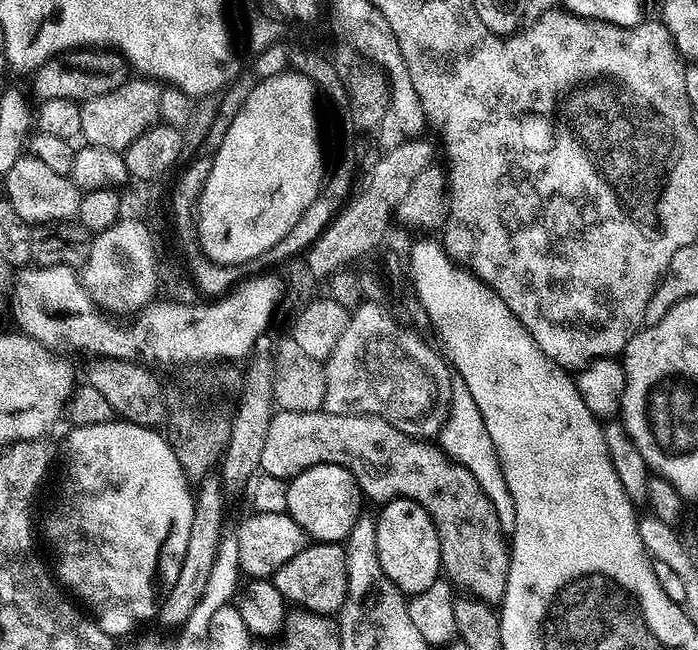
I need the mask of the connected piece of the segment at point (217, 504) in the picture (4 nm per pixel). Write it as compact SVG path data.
M216 474L205 476L195 489L194 522L190 522L190 539L186 541L186 558L182 558L182 570L178 570L178 582L174 582L174 590L166 594L159 610L159 615L165 616L174 623L174 626L181 626L186 622L191 610L206 591L206 582L209 581L209 575L213 571L214 558L218 555L219 539L222 538L226 525L224 495L226 495L224 483Z

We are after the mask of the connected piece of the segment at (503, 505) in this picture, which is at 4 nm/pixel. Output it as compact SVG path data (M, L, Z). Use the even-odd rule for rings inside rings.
M459 382L452 385L452 406L440 431L438 446L449 460L465 467L474 476L478 486L492 503L501 529L513 529L514 498L510 498L510 490L506 490L506 478L502 478L502 466L498 462L494 442L490 442L490 434L486 431L486 422L482 422L482 414L478 410L474 398L470 398L470 390L466 390L466 386Z

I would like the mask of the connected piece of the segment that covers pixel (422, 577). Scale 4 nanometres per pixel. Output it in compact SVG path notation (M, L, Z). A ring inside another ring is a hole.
M410 498L389 500L384 508L376 516L376 529L378 530L378 562L382 562L382 570L394 586L398 586L401 592L411 594L426 590L426 586L434 586L434 582L441 579L440 543L438 542L438 530L430 518L430 514L418 502Z

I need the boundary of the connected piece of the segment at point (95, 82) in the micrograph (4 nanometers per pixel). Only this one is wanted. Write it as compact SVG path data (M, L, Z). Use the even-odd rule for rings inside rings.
M108 46L72 48L51 56L31 77L32 86L42 94L44 100L50 98L70 98L77 102L93 100L102 94L118 90L130 78L130 65L119 51Z

